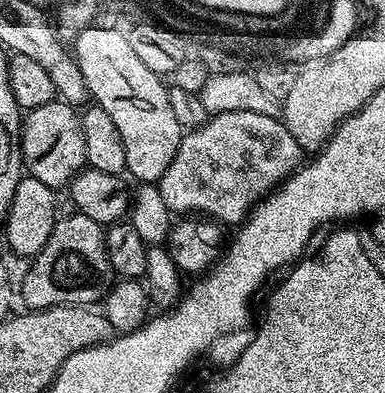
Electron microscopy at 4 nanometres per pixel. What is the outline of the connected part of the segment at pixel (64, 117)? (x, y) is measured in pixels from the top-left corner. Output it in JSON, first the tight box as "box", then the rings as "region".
{"box":[20,99,88,191],"region":[[[59,99],[27,110],[20,123],[20,160],[27,176],[38,179],[38,183],[46,183],[46,187],[54,191],[63,190],[88,165],[80,113]]]}

